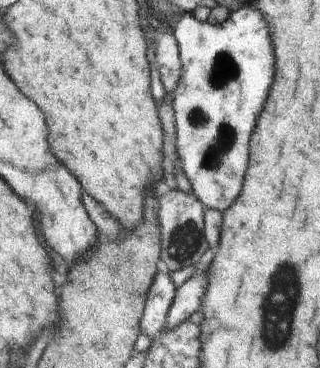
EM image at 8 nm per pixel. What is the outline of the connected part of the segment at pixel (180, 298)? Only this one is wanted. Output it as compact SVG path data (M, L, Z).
M197 273L180 287L176 287L174 301L166 316L164 331L170 331L182 322L190 319L192 314L201 310L206 286L207 274Z

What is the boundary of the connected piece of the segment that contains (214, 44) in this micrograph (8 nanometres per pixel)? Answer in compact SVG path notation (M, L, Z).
M253 2L241 4L236 12L231 12L230 16L222 24L216 24L216 26L212 26L206 21L201 22L196 20L190 13L184 14L178 20L178 24L175 23L175 25L176 28L174 28L172 35L175 37L179 47L181 65L180 79L176 89L173 91L177 154L181 160L182 169L192 185L192 192L200 200L200 203L205 208L215 209L223 214L240 195L249 162L249 143L254 133L254 128L256 128L258 116L264 110L266 98L268 98L270 88L274 84L274 72L276 72L274 62L276 62L276 56L274 56L274 46L270 46L270 26L268 26L268 22L264 19L262 12L256 8Z

